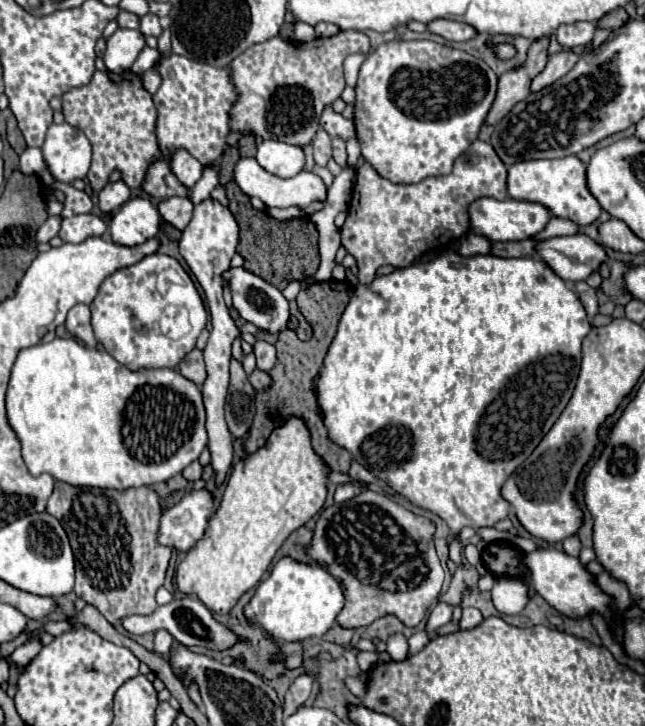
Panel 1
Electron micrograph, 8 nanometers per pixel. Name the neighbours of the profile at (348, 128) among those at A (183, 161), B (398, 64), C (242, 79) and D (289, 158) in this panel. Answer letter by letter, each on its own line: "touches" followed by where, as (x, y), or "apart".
A: apart
B: touches (355, 127)
C: touches (322, 113)
D: apart

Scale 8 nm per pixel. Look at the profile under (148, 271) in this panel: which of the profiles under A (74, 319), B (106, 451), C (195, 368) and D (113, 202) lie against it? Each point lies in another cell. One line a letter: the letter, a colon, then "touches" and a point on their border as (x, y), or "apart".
A: touches (92, 326)
B: touches (131, 368)
C: touches (184, 356)
D: apart

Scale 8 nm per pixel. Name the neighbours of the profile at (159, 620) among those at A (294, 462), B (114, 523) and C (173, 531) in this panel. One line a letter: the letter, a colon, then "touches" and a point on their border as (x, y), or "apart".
A: touches (199, 600)
B: touches (137, 614)
C: apart

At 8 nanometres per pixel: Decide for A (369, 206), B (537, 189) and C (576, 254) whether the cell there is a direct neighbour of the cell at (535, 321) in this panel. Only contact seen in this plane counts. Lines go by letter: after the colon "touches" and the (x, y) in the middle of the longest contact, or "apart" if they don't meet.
A: touches (408, 265)
B: apart
C: touches (553, 270)

